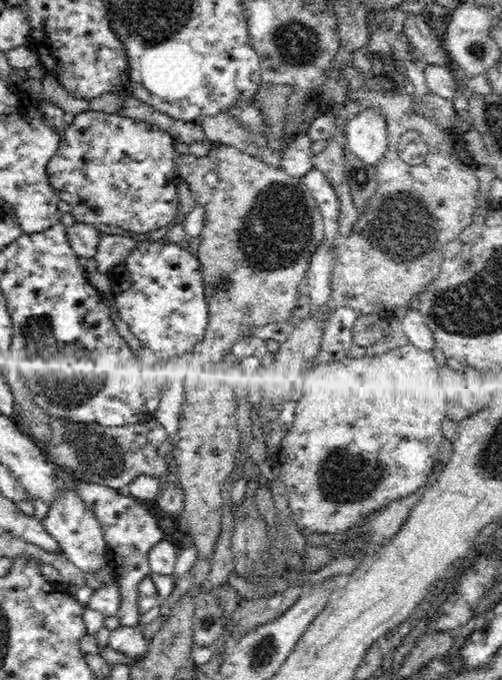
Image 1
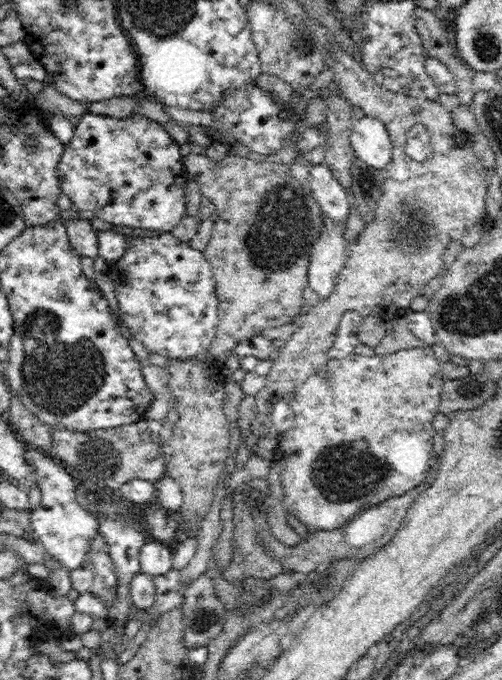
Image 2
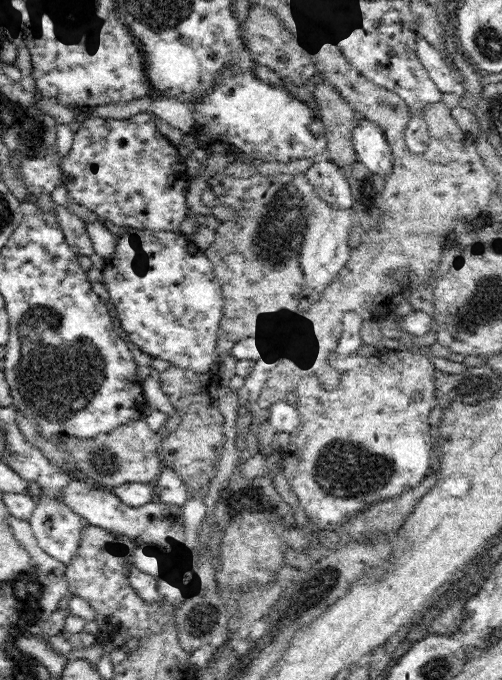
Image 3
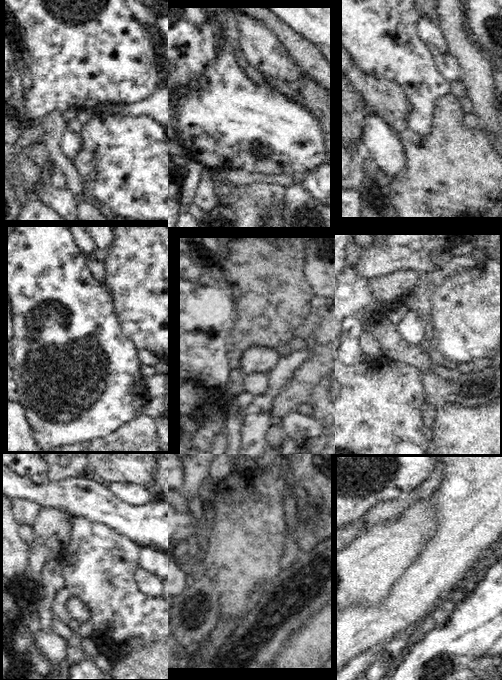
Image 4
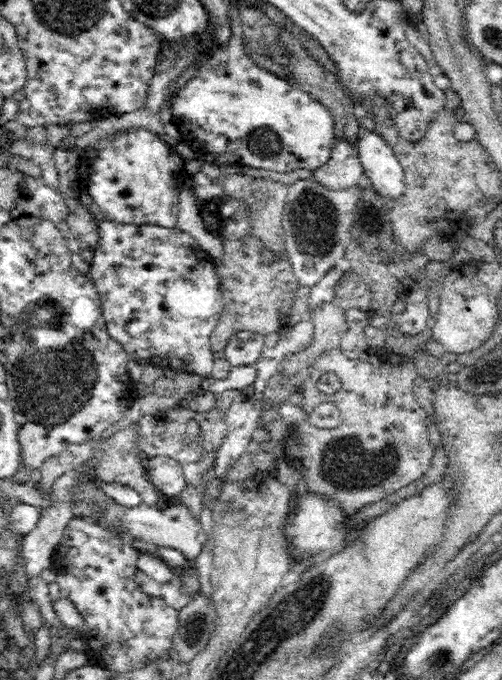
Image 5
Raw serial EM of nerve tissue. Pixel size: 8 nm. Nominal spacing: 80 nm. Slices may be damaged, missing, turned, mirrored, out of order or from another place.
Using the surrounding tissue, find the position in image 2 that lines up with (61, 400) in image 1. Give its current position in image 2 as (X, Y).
(55, 400)

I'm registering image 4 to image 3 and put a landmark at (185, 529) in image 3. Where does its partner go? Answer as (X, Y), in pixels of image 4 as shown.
(181, 517)

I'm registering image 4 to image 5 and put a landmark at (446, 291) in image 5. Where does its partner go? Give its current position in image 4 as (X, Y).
(443, 299)

